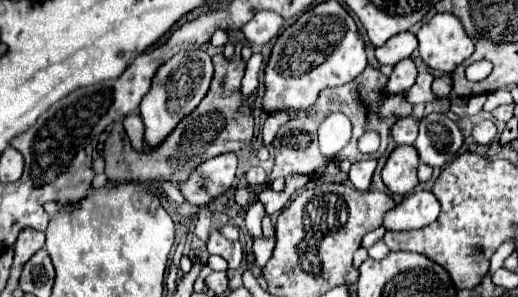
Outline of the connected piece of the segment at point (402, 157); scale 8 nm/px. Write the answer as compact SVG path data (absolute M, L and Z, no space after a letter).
M400 145L396 147L384 169L382 169L382 181L384 185L392 191L392 193L400 193L400 195L408 195L414 191L414 187L418 185L418 177L416 177L416 169L418 169L418 149L412 145Z

